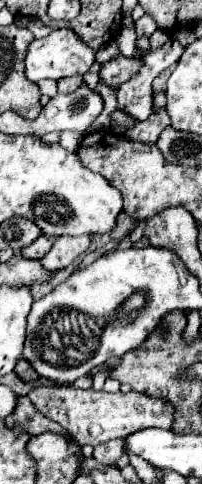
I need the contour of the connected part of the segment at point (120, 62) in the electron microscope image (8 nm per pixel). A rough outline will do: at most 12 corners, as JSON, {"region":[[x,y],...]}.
{"region":[[116,56],[102,64],[100,80],[120,86],[142,66],[140,60]]}

